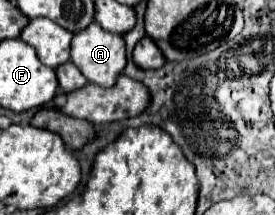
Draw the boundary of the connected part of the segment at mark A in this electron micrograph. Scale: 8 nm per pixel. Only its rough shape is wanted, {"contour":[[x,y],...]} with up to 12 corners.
{"contour":[[91,23],[73,35],[71,61],[111,87],[127,65],[121,35]]}

